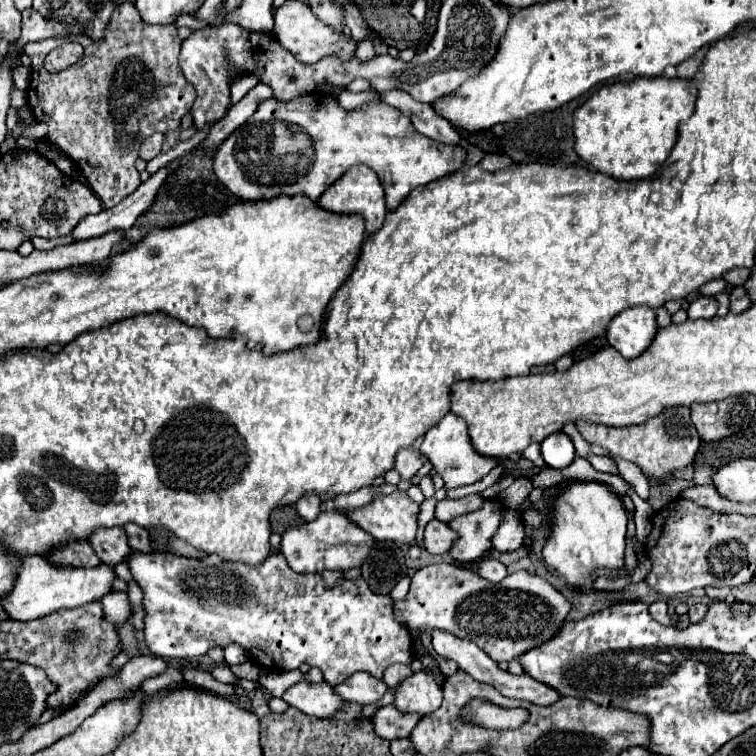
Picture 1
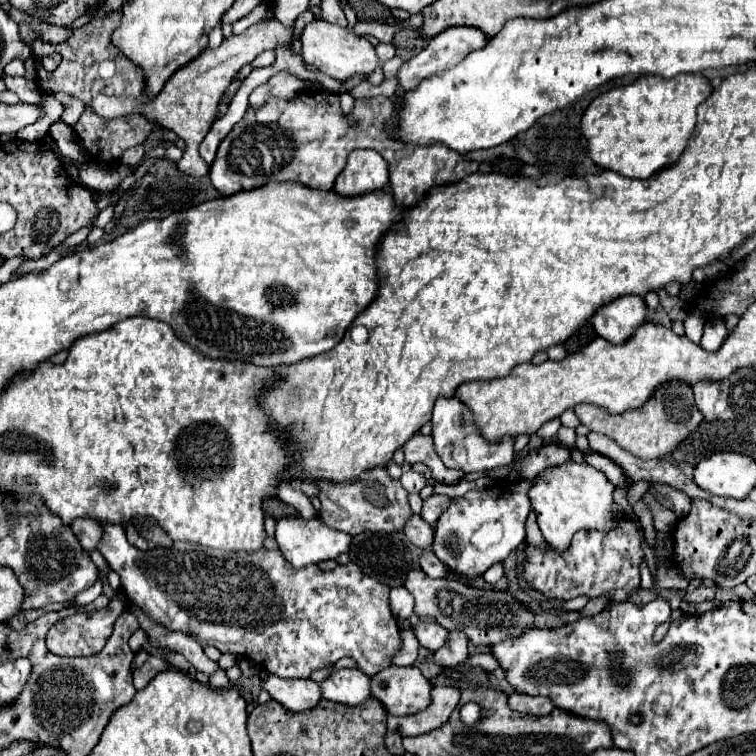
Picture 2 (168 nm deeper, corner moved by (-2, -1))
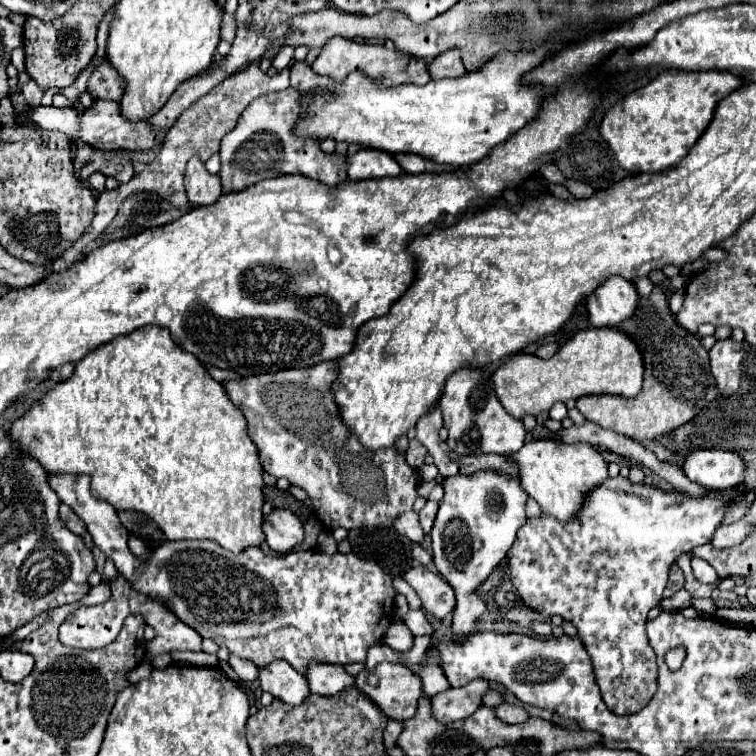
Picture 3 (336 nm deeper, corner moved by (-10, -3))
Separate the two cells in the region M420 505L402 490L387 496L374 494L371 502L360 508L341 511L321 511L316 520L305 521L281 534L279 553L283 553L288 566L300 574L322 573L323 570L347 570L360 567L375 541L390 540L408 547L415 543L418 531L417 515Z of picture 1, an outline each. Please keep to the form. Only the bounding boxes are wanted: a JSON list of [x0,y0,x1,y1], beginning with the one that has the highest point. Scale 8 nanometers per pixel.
[[343,490,420,547],[279,509,375,574]]

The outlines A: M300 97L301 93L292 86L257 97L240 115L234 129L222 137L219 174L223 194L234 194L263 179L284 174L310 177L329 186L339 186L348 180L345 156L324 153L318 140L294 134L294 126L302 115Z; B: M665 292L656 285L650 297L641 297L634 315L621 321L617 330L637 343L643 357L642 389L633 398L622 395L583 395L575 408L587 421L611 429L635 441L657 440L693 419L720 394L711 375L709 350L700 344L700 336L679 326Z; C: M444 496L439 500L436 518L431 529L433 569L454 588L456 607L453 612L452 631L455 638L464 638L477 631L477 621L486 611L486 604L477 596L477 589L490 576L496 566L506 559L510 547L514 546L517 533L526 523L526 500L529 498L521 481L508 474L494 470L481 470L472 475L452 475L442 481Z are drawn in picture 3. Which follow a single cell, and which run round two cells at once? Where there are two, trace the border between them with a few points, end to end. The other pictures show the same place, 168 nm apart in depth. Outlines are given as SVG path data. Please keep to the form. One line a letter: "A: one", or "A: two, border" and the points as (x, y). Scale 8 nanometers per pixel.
A: one
B: one
C: one

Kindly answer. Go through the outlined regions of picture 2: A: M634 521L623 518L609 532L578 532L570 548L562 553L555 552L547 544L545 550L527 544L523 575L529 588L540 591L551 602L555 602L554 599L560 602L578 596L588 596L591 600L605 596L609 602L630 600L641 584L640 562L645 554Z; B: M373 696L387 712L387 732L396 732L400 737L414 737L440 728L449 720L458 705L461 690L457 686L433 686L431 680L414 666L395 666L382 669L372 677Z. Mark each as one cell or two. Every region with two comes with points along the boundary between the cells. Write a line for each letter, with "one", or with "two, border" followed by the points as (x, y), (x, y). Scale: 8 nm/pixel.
A: one
B: two, border (433, 686), (430, 692), (431, 700), (425, 708), (405, 715), (387, 714)

